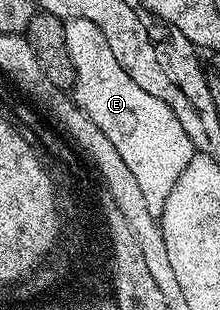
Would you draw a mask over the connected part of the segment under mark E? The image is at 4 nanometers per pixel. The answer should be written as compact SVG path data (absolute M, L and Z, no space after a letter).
M75 18L65 21L65 33L67 34L67 54L71 54L71 62L75 66L75 82L71 89L71 95L77 101L78 106L111 138L115 150L119 150L119 158L127 162L127 170L135 174L135 182L139 182L139 190L143 190L143 199L151 210L151 214L160 217L161 208L167 202L167 194L171 194L171 186L179 182L179 174L187 170L187 162L195 155L194 144L187 134L187 130L180 125L179 118L172 112L171 106L160 101L152 94L147 94L143 86L138 86L131 74L119 66L115 54L111 54L111 46L107 46L107 38L103 38L103 30L95 26L87 18Z

